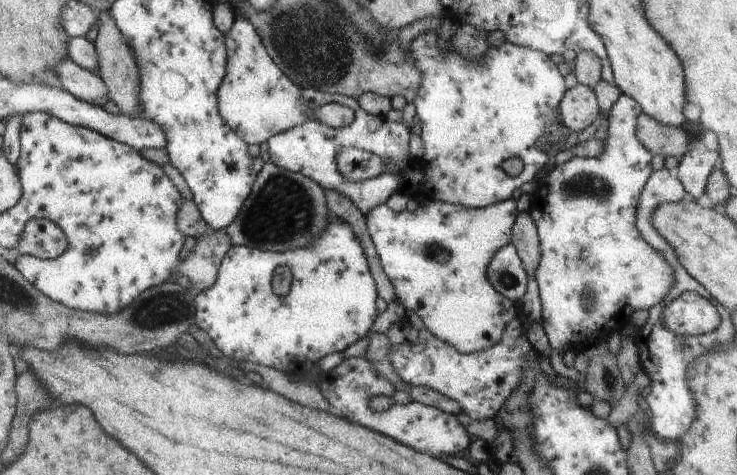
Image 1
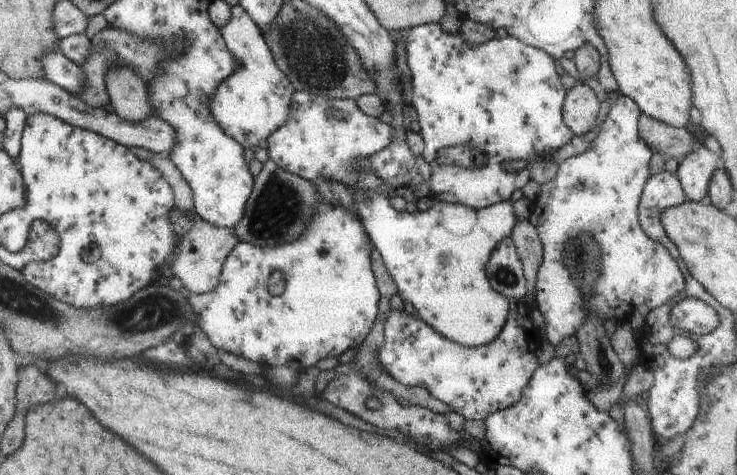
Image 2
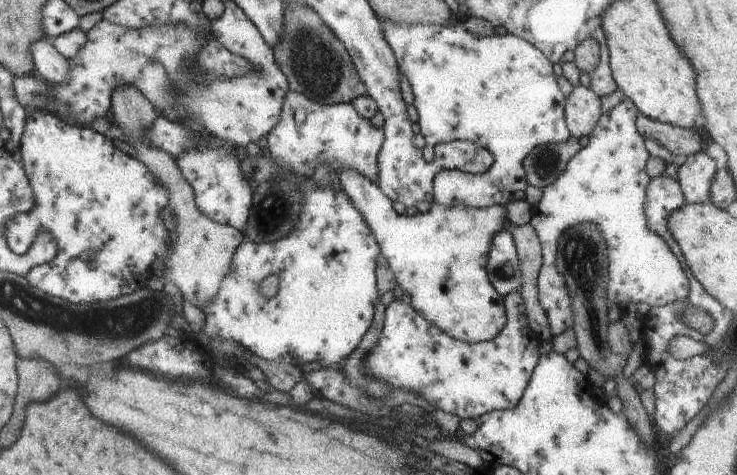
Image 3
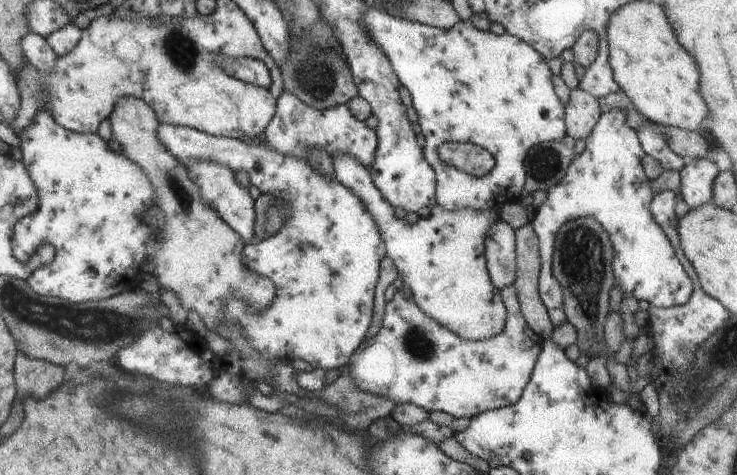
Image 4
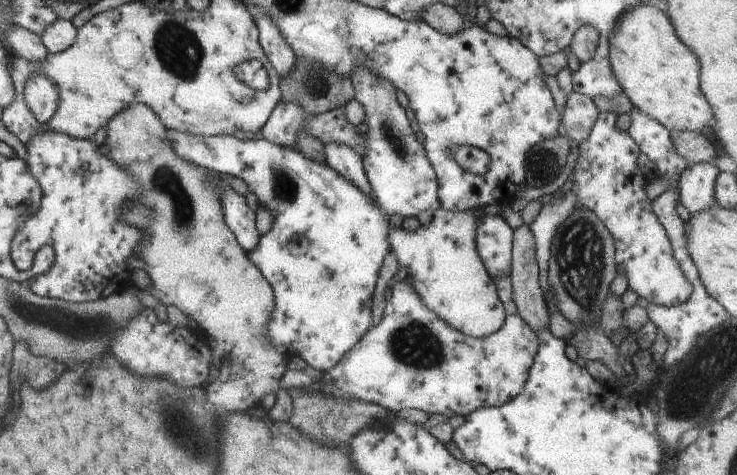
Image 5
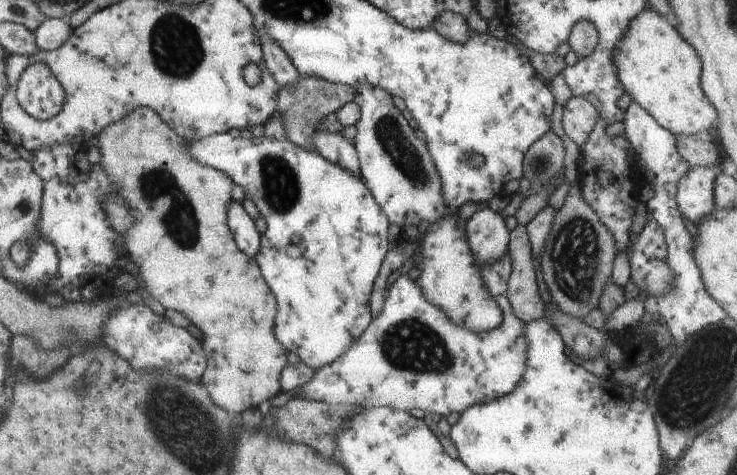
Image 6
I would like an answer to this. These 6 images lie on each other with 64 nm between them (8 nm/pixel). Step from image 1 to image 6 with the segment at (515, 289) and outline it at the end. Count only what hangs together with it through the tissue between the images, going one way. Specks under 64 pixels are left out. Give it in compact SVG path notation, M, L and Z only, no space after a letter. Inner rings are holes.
M489 207L475 212L466 220L468 248L480 262L496 262L509 251L510 232L500 213Z

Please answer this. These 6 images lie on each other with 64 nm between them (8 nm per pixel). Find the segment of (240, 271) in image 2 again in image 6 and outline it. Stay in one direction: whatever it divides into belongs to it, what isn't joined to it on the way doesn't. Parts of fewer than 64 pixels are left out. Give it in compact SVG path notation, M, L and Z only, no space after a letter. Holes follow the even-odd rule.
M217 133L202 138L202 140L190 141L188 154L192 154L204 166L212 166L212 168L224 172L234 184L243 189L246 198L252 200L260 212L260 218L266 222L266 231L261 235L260 250L256 252L255 260L264 281L270 286L270 290L272 290L272 294L274 294L275 300L278 302L278 314L276 314L273 332L276 340L280 342L286 352L294 352L301 358L302 363L313 369L319 369L334 362L356 342L357 338L364 334L368 326L373 322L369 304L370 296L382 262L391 246L388 241L389 220L376 203L364 180L356 178L354 174L350 174L348 170L344 170L344 168L340 168L336 164L331 164L314 150L303 150L288 139L274 138L274 136L270 138L270 136L264 135L261 138L246 140L246 138L234 138L228 133Z

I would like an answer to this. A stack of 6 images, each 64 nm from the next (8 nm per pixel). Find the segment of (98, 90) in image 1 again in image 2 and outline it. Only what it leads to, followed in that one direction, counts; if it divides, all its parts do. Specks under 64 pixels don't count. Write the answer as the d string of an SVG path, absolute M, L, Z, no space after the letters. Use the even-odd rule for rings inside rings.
M60 51L43 53L42 66L48 80L72 95L78 95L85 88L85 74L82 67L66 58Z

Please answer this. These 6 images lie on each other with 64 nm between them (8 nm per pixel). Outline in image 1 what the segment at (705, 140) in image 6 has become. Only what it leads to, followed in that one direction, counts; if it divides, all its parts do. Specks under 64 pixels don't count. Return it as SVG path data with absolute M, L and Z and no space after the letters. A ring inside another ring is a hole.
M644 113L637 118L636 138L652 155L680 158L688 150L689 139L682 127L662 124Z

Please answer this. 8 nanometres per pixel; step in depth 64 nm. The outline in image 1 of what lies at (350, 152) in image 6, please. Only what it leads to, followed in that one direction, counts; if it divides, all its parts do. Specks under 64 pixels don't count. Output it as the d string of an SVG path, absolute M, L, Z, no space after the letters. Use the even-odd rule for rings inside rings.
M508 199L504 202L499 202L493 205L480 207L477 209L471 209L465 207L464 205L455 205L452 203L445 203L444 201L434 201L430 200L429 203L424 205L419 205L413 212L402 211L397 213L393 211L387 203L380 203L376 208L368 211L365 214L367 231L376 247L384 274L390 279L392 286L394 287L394 294L396 302L401 304L404 311L410 310L414 312L416 316L422 318L426 329L428 329L436 338L439 338L442 342L447 342L450 346L456 347L462 354L472 354L480 351L485 351L496 346L496 343L500 342L502 335L504 334L504 329L506 325L513 319L516 318L520 312L521 307L519 303L511 301L509 298L502 296L488 280L487 270L490 261L494 258L494 255L507 244L511 243L512 229L519 214L519 210L516 209L515 199Z

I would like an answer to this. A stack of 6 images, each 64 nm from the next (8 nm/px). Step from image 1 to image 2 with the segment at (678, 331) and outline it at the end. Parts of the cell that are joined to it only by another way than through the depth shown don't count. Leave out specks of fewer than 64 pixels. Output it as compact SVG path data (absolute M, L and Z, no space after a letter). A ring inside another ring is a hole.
M620 95L611 105L604 124L595 128L597 136L591 147L582 154L567 158L556 166L549 181L540 185L540 194L531 203L529 221L536 227L543 246L543 259L537 272L535 302L545 320L545 338L554 347L564 338L574 336L585 325L589 313L604 320L626 323L632 319L632 312L638 306L648 306L650 310L662 306L666 301L679 299L669 312L669 322L683 334L710 335L719 325L717 312L706 303L694 297L681 297L685 287L683 274L673 256L659 242L644 234L639 221L639 202L646 180L651 176L648 164L653 151L641 139L638 130L639 106L626 95ZM577 234L588 234L600 248L600 274L594 280L593 292L581 289L564 264L562 254L566 242Z

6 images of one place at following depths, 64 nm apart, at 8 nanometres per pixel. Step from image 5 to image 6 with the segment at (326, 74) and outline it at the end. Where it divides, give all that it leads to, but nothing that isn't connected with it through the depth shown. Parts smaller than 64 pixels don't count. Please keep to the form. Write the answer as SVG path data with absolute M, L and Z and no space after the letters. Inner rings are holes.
M300 76L296 86L279 88L275 113L284 122L284 132L286 132L288 140L303 150L316 151L314 142L310 138L314 134L316 124L330 114L336 113L341 106L353 101L354 90L350 86L338 86L338 84L326 82L326 80L318 80L314 76Z

